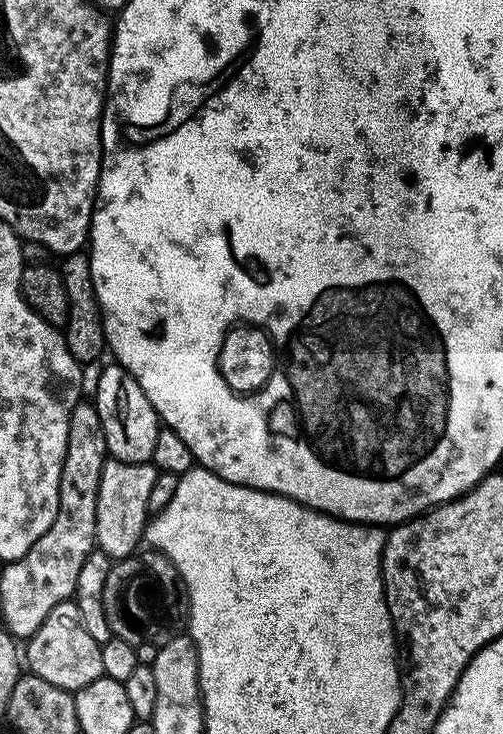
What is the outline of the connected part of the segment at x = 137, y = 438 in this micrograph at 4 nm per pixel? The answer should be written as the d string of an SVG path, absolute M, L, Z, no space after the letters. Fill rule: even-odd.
M115 362L109 364L109 368L102 369L96 380L95 417L99 431L106 438L108 456L122 462L147 464L152 459L154 442L162 427L160 415L132 375Z

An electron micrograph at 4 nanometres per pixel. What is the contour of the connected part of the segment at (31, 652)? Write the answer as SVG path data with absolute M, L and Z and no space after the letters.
M72 600L62 601L48 615L46 623L33 636L27 637L26 644L26 664L27 667L28 664L32 667L29 668L31 675L46 678L46 682L65 688L67 692L75 694L104 675L101 644L90 638L90 633L80 617L80 611L76 609Z

